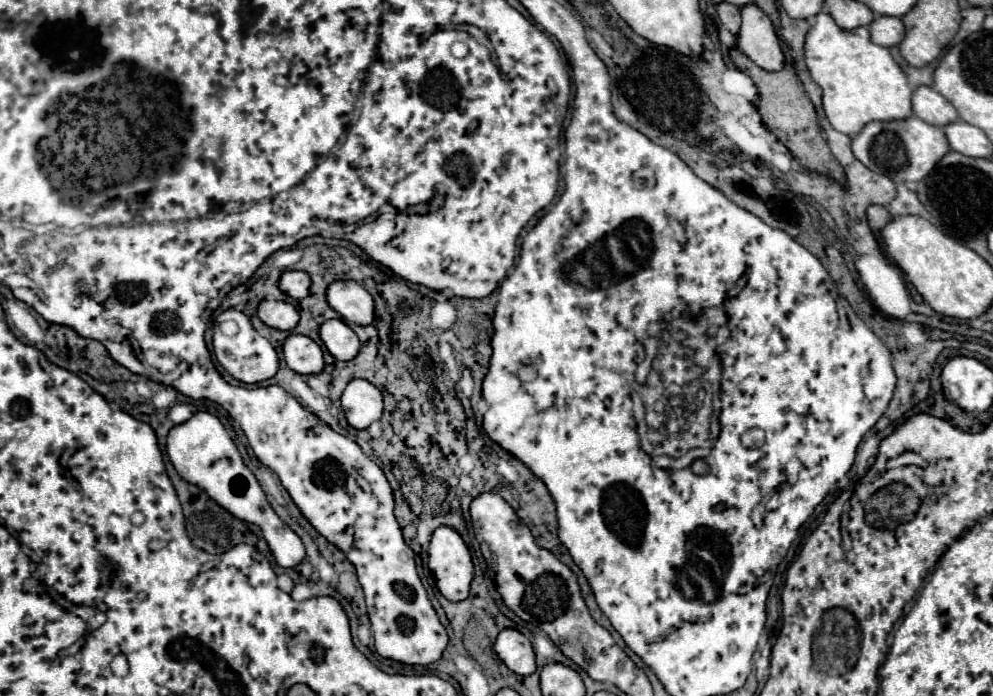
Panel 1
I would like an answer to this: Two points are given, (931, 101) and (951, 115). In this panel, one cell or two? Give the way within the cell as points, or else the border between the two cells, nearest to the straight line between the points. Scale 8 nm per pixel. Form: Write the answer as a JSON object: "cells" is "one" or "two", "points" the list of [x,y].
{"cells":"one","points":[[937,115]]}

